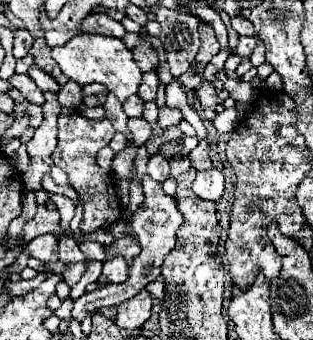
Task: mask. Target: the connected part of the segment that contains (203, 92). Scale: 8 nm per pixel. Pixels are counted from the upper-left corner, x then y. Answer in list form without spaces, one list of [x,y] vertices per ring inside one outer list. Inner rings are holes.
[[[203,80],[201,86],[195,90],[195,94],[203,106],[205,118],[213,120],[215,118],[215,106],[217,106],[217,90],[213,88],[213,84],[209,80]]]

